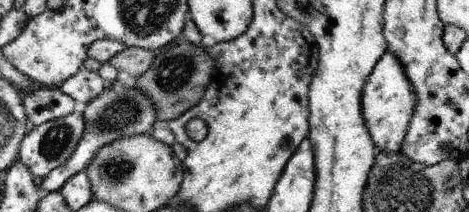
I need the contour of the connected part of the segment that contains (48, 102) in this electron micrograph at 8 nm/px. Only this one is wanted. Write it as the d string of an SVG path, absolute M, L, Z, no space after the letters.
M60 87L32 89L24 98L24 111L28 114L28 129L74 112L75 101Z

